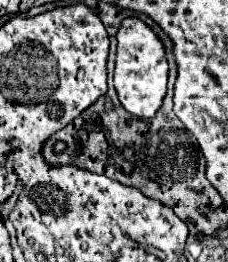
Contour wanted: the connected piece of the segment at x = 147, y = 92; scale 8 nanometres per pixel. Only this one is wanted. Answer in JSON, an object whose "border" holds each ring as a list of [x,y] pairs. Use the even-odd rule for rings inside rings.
{"border":[[[137,18],[123,20],[117,32],[117,60],[115,60],[115,90],[123,108],[137,118],[153,118],[161,108],[167,92],[167,58],[161,40],[155,32]]]}

